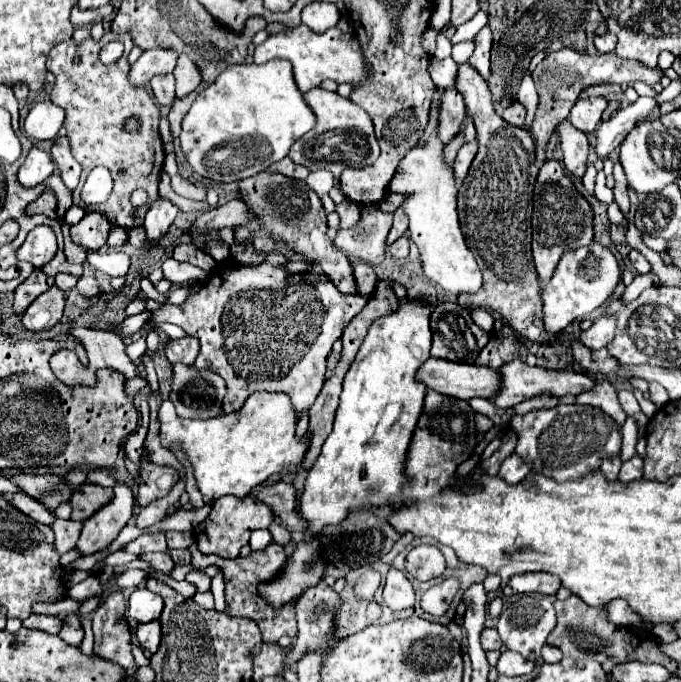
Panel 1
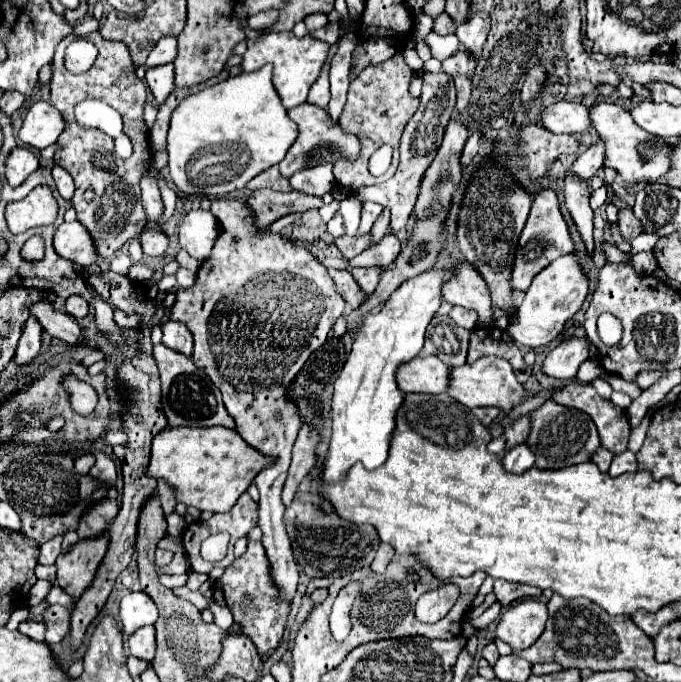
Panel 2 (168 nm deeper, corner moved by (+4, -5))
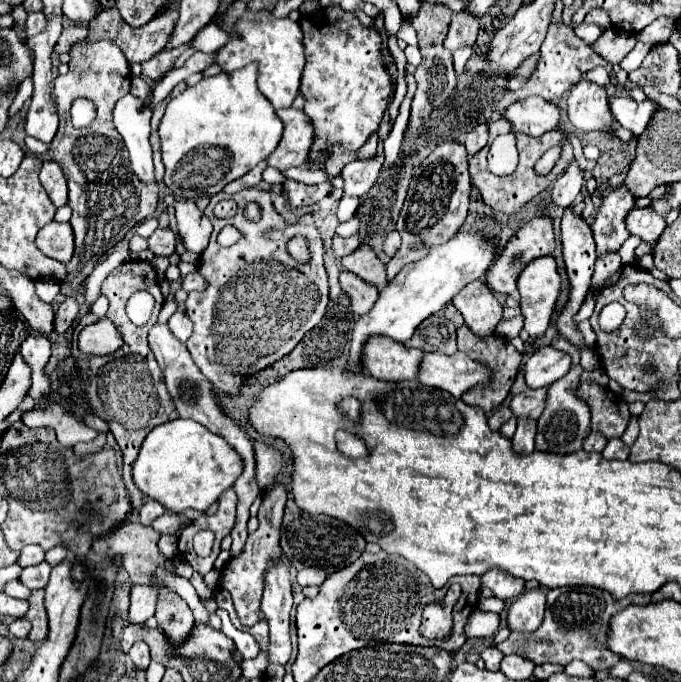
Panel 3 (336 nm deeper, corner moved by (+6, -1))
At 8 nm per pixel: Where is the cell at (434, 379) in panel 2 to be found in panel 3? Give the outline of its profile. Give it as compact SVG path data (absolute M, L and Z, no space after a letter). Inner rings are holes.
M376 334L366 340L360 366L364 372L378 380L398 382L414 380L418 376L418 360L422 360L422 350L406 348L392 338Z

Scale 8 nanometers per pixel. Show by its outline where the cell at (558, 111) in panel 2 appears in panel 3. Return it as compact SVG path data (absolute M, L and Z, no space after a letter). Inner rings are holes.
M530 96L526 100L516 100L502 114L514 132L524 132L528 136L542 136L550 132L560 122L560 110L552 102L538 100L538 96Z

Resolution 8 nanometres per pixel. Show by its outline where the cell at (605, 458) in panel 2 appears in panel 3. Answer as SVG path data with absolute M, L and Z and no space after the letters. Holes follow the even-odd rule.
M592 430L592 432L586 436L586 440L584 440L584 450L586 450L586 452L602 452L604 446L606 446L606 438L604 438L604 434L598 432L598 430Z

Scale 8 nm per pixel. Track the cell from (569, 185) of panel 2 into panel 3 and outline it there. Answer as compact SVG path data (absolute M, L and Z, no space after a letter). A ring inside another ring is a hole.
M568 208L564 212L562 226L560 226L560 240L562 240L562 258L564 258L566 274L568 274L568 280L570 280L570 290L568 290L568 302L566 302L566 306L562 308L562 312L560 312L558 320L556 320L556 330L558 330L558 336L562 336L564 340L572 342L580 350L584 370L594 370L594 366L598 364L598 356L594 354L592 348L584 350L584 346L582 346L584 340L582 340L578 324L574 320L574 316L578 314L578 310L580 310L584 298L586 298L586 292L590 288L590 280L592 280L592 274L594 274L594 262L596 262L596 256L594 256L594 238L590 236L590 226L582 220L582 216L574 216L572 208Z

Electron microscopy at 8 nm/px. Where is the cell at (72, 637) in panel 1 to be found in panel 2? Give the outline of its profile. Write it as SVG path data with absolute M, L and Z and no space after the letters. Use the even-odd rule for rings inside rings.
M50 606L44 614L44 624L46 624L46 644L56 644L62 642L70 634L70 610L64 606Z

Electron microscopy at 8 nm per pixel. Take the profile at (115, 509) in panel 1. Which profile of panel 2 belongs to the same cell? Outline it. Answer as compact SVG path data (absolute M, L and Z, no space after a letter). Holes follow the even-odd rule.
M108 530L94 538L84 538L76 542L66 554L60 554L56 560L58 574L56 582L64 588L74 600L92 584L94 574L108 548Z

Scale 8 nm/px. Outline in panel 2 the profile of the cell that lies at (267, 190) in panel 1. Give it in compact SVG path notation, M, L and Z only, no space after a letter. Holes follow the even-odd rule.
M330 270L330 276L332 280L336 282L336 290L338 294L352 306L352 308L358 308L366 294L360 290L360 286L356 284L356 280L352 278L352 274L348 270Z

